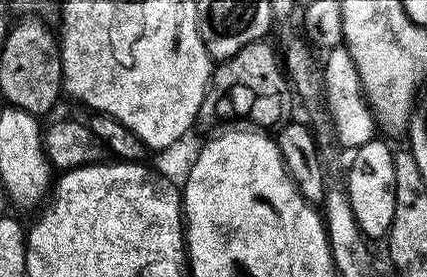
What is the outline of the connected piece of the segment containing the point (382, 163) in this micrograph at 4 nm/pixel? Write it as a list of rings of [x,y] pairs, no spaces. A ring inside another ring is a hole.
[[[376,136],[353,150],[350,155],[351,167],[347,170],[347,182],[345,181],[353,216],[357,216],[357,224],[363,237],[368,240],[386,239],[393,224],[393,208],[397,208],[397,175],[393,169],[395,150],[387,147],[381,138]]]

